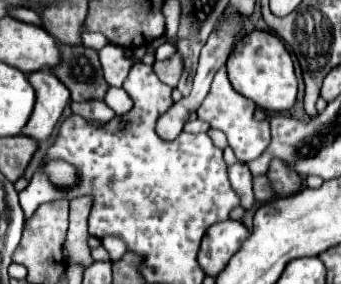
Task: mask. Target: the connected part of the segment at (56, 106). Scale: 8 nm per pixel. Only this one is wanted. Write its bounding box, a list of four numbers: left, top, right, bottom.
[25,71,71,141]

